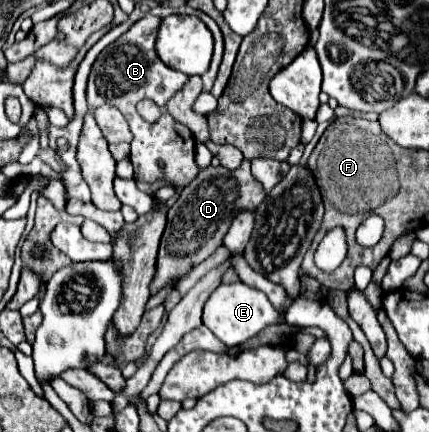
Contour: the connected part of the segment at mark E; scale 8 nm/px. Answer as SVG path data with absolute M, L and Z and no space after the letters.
M235 282L235 284L221 284L205 302L203 308L203 324L227 346L227 348L235 348L241 346L243 342L251 340L257 332L261 332L267 324L273 322L281 322L281 314L269 304L267 296L257 290L251 288L247 284Z

